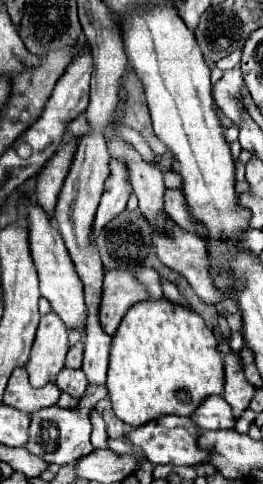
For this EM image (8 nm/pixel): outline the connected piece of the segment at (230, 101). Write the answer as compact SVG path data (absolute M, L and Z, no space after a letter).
M240 67L224 71L220 81L216 81L212 85L212 97L214 97L216 107L222 109L222 113L230 119L238 119L238 107L244 107L238 101L238 89L242 85L244 85L244 81L240 75Z

